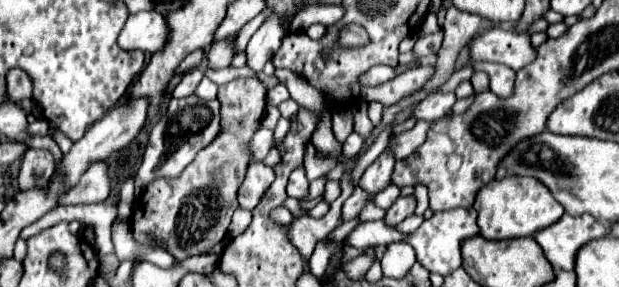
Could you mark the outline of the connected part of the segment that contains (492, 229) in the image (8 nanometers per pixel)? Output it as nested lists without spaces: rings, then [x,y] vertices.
[[[506,174],[500,180],[494,178],[484,184],[484,188],[476,194],[474,210],[478,212],[480,234],[488,240],[532,236],[532,232],[554,224],[564,214],[564,208],[552,198],[550,190],[540,180],[516,174]]]

